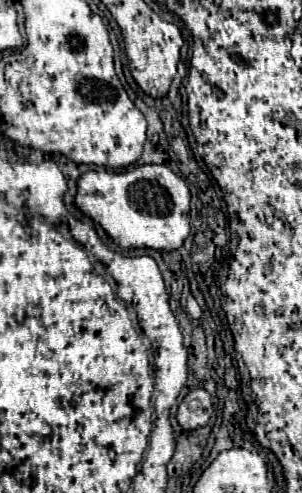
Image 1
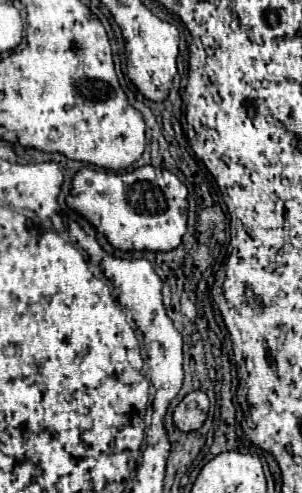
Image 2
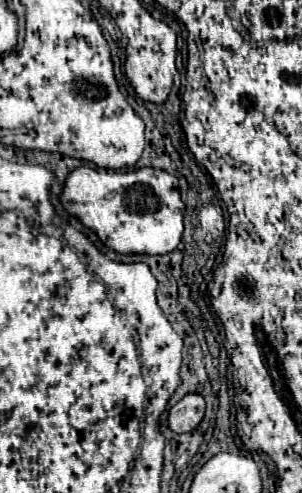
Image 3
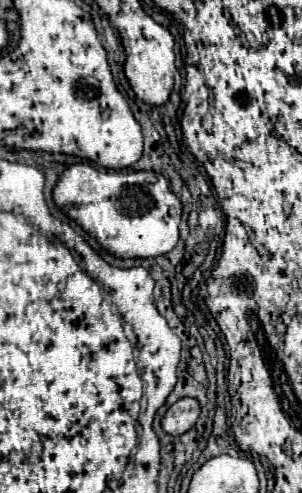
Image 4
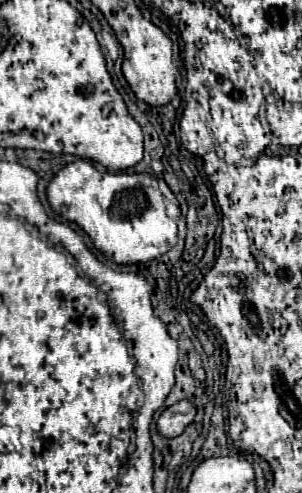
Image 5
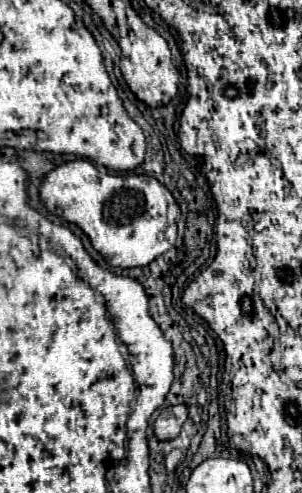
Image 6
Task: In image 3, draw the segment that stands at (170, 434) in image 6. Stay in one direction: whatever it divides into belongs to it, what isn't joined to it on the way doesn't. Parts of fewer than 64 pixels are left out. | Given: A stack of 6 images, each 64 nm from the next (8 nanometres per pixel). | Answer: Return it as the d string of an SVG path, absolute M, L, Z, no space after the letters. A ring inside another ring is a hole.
M186 394L170 410L170 416L168 416L170 428L178 434L196 430L198 424L202 422L202 418L204 418L204 408L206 408L206 402L200 394Z

